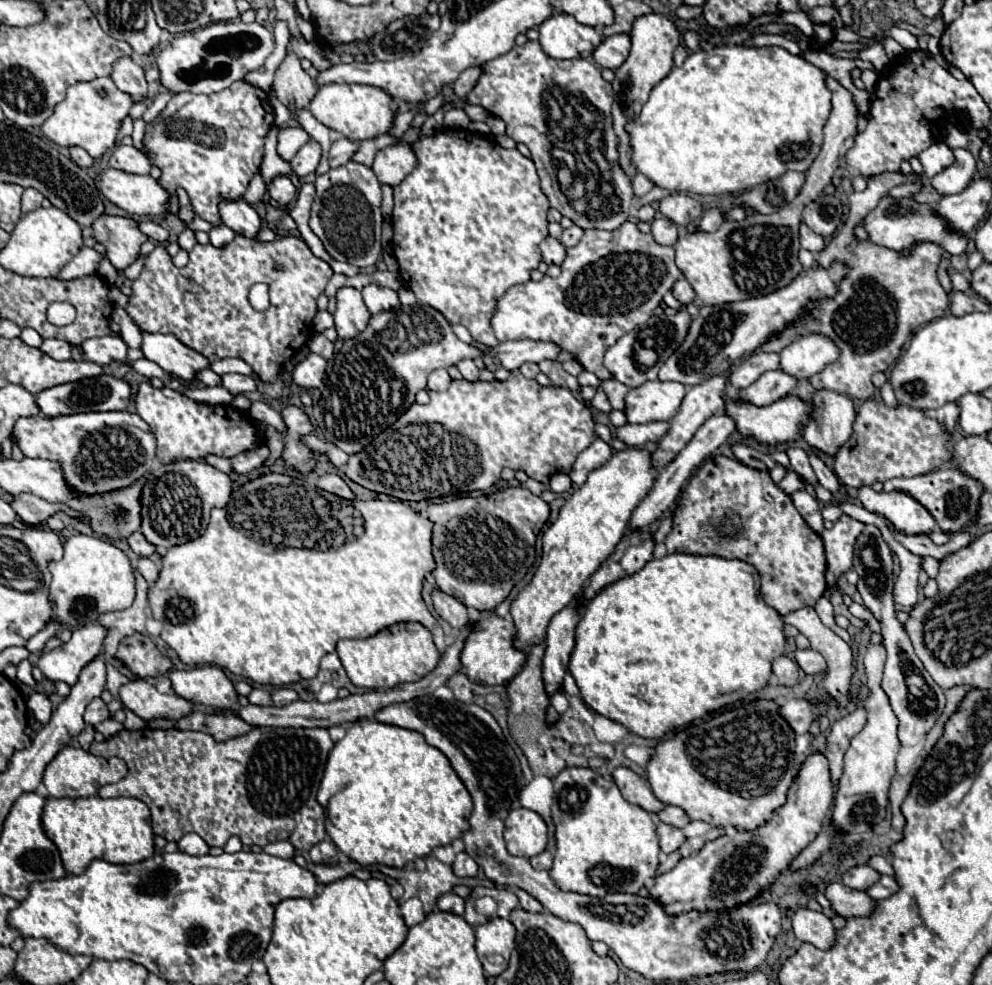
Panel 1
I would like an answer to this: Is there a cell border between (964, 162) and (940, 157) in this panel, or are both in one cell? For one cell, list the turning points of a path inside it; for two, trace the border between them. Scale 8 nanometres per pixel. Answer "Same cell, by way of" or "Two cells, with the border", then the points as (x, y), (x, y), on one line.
Two cells, with the border (929, 180), (945, 170), (945, 168), (951, 166), (951, 164), (954, 164), (955, 157), (952, 150)

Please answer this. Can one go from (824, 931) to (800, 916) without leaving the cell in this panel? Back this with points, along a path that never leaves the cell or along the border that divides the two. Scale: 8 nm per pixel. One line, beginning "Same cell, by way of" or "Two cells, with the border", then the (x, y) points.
Same cell, by way of (808, 924)

